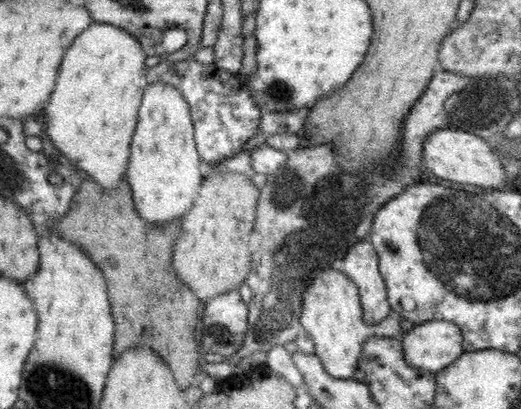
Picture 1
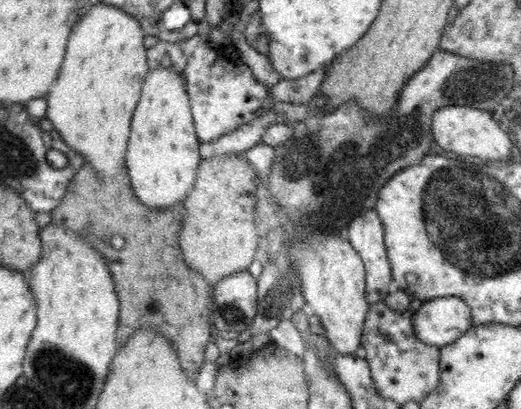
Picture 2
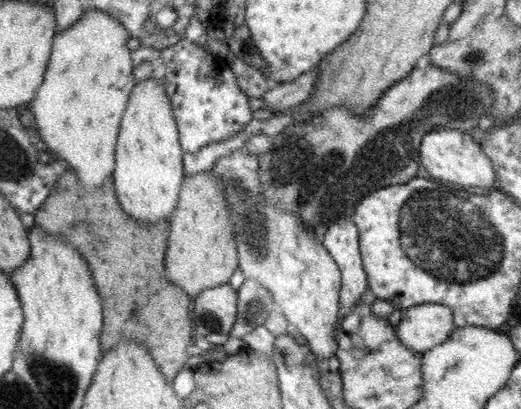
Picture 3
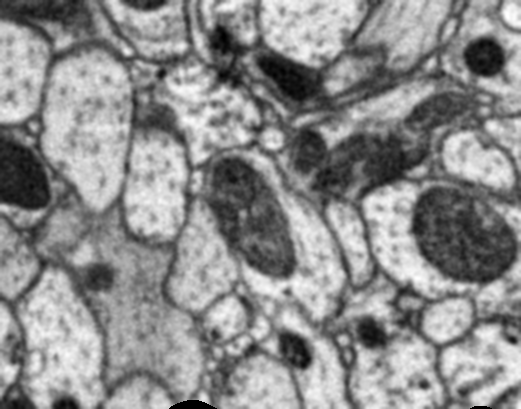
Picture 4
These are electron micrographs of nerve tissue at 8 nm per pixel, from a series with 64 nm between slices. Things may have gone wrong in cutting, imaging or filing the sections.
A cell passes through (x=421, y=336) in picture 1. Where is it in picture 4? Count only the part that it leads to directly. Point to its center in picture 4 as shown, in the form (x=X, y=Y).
(x=446, y=321)

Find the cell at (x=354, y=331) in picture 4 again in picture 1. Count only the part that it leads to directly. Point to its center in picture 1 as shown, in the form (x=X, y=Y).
(x=402, y=392)

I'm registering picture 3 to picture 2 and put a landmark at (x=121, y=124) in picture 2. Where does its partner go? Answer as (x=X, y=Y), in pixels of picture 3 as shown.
(x=107, y=127)

